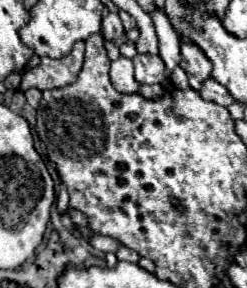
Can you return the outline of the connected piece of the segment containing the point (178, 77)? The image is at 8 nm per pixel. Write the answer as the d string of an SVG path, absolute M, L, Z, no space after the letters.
M177 66L174 69L170 79L172 84L178 89L185 90L190 88L189 82L188 82L188 76L181 66Z

